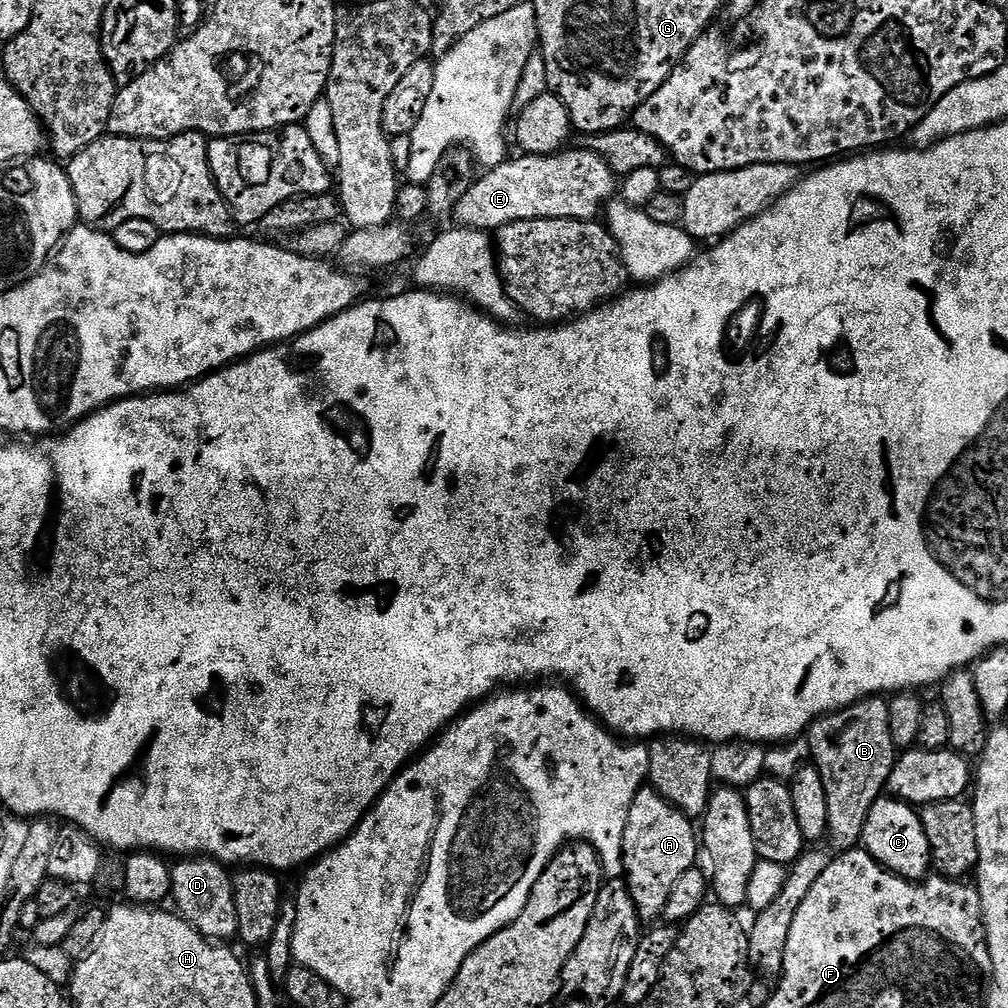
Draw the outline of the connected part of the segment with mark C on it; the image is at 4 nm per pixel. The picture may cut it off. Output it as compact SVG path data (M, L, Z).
M881 798L874 802L864 819L862 848L883 868L907 880L923 881L933 867L930 842L926 838L919 811L913 805L895 798Z

